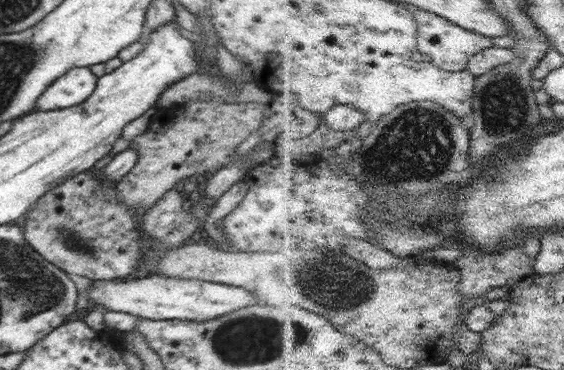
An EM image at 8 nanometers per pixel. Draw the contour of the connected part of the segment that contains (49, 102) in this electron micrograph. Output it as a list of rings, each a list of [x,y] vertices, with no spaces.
[[[90,67],[68,70],[51,83],[45,94],[36,101],[36,106],[39,110],[56,111],[82,104],[95,91],[97,79]]]

